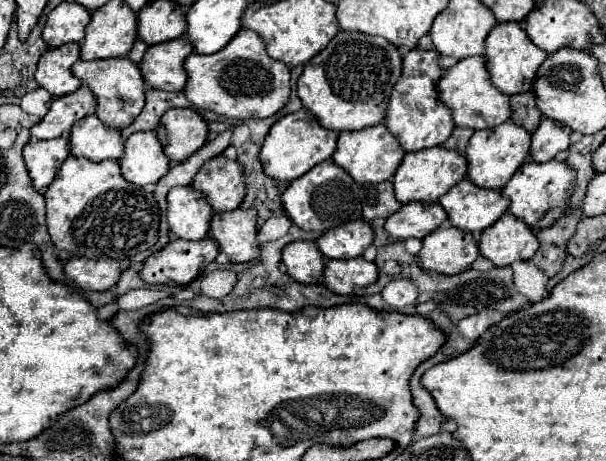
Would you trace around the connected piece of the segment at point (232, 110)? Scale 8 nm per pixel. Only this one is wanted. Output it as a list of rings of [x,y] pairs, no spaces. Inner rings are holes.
[[[241,29],[225,49],[213,55],[191,53],[185,61],[185,71],[189,75],[185,95],[193,105],[235,119],[271,117],[285,107],[291,93],[289,67],[271,59],[265,51],[263,37],[249,29]]]

